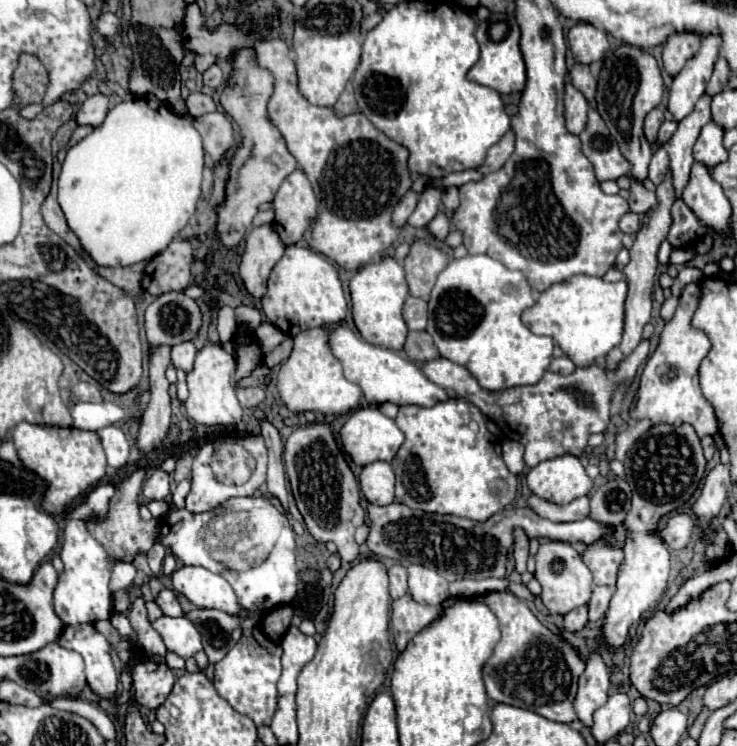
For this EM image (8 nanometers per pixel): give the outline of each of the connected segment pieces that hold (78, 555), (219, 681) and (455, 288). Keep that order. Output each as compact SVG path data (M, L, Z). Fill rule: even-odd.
M70 520L62 534L60 558L64 562L64 572L60 574L58 586L54 590L54 612L64 624L82 624L110 618L108 614L108 580L112 572L112 562L106 550L94 540L82 520Z
M242 616L242 638L214 666L214 686L216 686L216 692L236 712L252 718L252 722L256 726L268 726L272 722L274 712L276 712L276 704L278 704L276 682L280 678L280 672L282 672L280 656L282 656L280 644L268 640L260 632L258 622L252 616Z
M468 254L464 258L452 260L448 268L438 276L428 300L426 332L432 336L440 356L468 368L468 372L484 390L500 392L504 388L538 384L552 362L554 342L548 336L534 336L520 320L520 314L535 304L537 297L538 292L528 286L522 272L508 270L504 264L492 260L486 254Z

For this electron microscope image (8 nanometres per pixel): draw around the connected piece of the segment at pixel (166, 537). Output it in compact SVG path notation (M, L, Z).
M186 510L170 512L160 524L160 542L172 548L174 556L186 566L204 566L216 572L216 560L212 560L204 544L204 528L210 522L210 514L190 514Z

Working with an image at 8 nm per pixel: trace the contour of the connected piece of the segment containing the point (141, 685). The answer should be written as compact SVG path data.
M142 660L134 666L132 672L134 688L136 688L136 702L150 710L156 710L168 698L174 674L164 664L154 664L152 660Z

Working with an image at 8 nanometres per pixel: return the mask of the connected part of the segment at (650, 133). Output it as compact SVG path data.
M654 108L654 110L646 116L646 120L644 120L644 134L646 134L646 138L648 138L650 142L656 140L656 134L658 134L658 128L660 128L662 122L664 122L664 112L662 112L660 108Z

